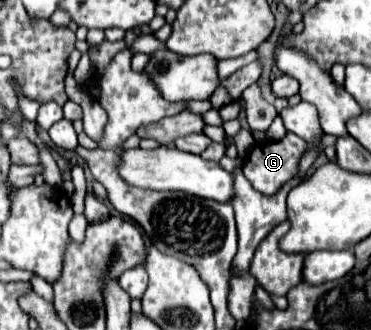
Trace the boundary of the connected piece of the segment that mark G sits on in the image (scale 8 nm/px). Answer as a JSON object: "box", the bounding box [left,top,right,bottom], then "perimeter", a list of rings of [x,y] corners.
{"box":[244,132,308,196],"perimeter":[[[294,132],[278,142],[258,142],[244,158],[244,176],[264,196],[274,196],[298,174],[298,162],[308,144]]]}

